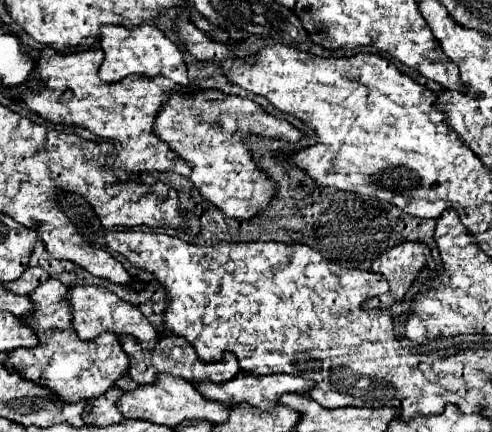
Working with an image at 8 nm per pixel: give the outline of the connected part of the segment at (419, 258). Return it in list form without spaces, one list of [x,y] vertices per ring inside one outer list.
[[[402,241],[374,259],[372,271],[382,273],[388,279],[392,299],[400,301],[424,265],[432,267],[428,245],[418,241]]]

